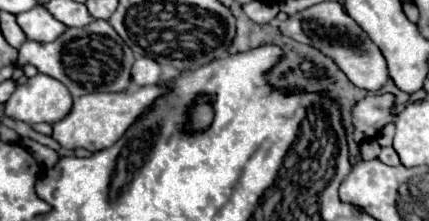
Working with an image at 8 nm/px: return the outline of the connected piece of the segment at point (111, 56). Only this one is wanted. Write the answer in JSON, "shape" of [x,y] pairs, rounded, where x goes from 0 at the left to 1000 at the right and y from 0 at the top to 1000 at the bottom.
{"shape":[[[221,90],[198,127],[156,127],[133,181],[96,199],[63,181],[44,217],[44,299],[77,290],[91,326],[147,371],[170,434],[217,416],[291,416],[301,407],[301,317],[310,299],[305,217],[273,163],[263,118],[245,90]]]}

